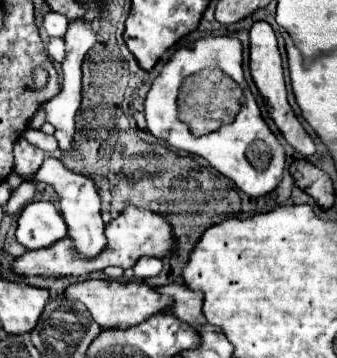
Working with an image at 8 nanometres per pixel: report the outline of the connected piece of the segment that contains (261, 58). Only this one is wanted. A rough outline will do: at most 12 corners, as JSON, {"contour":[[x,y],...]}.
{"contour":[[268,22],[250,30],[250,72],[270,118],[304,158],[316,152],[288,104]]}

